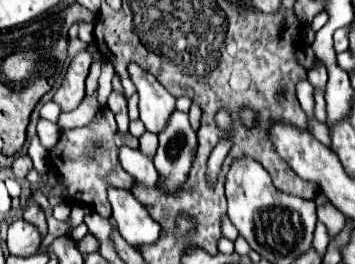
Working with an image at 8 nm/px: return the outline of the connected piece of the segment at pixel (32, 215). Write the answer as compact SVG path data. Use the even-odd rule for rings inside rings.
M29 204L29 206L23 210L23 218L25 218L27 222L35 224L41 234L47 234L47 222L45 222L45 212L43 212L43 208L39 208L37 204Z

